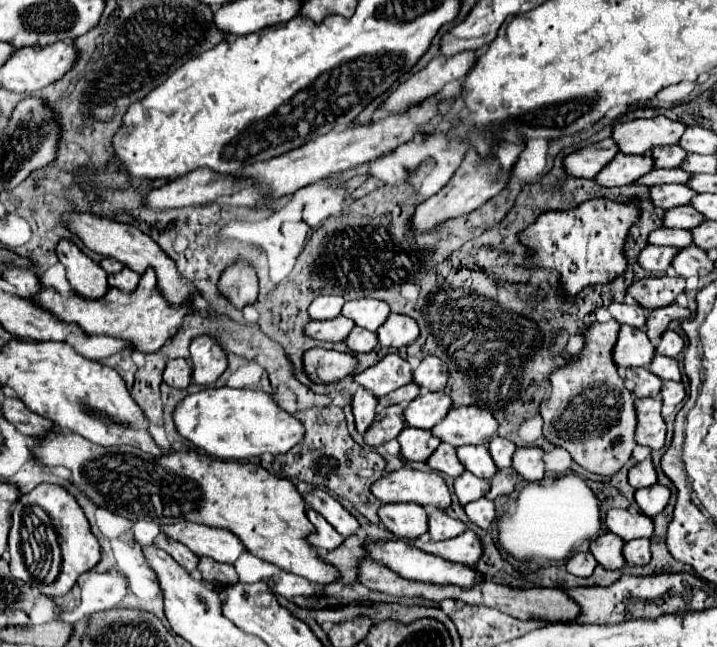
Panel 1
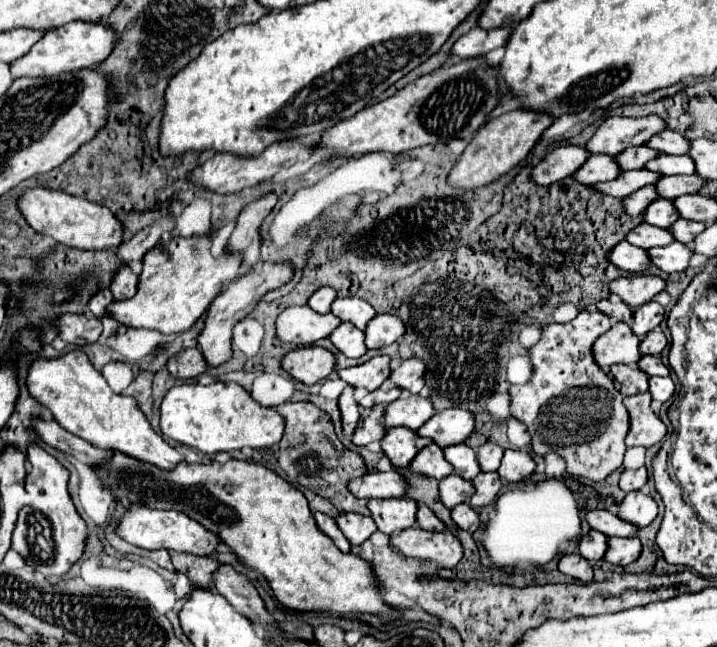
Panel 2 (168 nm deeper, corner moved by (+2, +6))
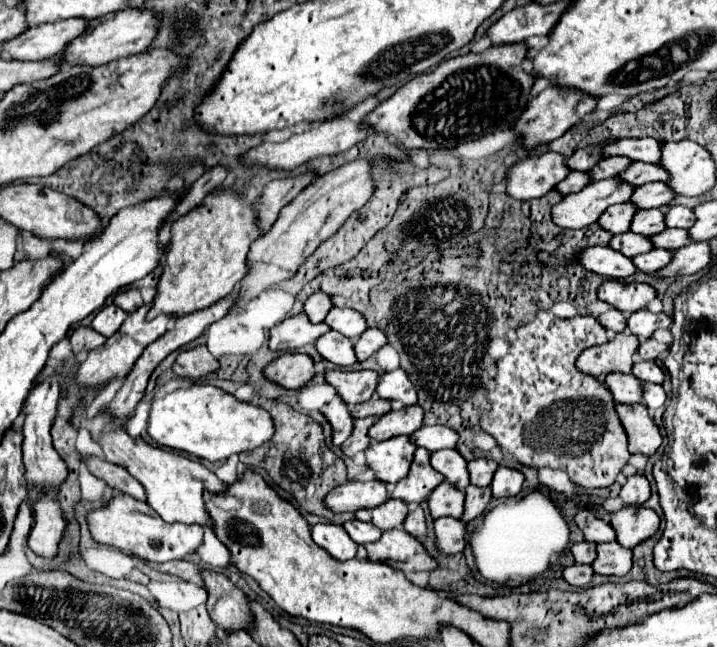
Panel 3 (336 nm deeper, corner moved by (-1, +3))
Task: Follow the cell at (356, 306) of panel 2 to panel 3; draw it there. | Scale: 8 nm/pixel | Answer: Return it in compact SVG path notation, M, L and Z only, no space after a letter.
M333 306L329 310L325 324L349 340L357 340L361 336L361 332L365 332L365 328L367 328L365 318L359 312L351 310L351 308L337 308L337 306Z

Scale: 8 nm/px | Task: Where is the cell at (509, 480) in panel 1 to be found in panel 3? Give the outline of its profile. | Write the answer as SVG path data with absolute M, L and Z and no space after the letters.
M467 486L465 488L465 512L461 516L463 522L471 522L479 514L483 514L485 506L491 502L491 488L475 488Z

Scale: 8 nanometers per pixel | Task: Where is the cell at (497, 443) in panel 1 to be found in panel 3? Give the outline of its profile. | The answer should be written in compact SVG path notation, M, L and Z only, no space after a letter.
M477 458L477 460L471 460L467 464L467 470L469 470L469 482L473 486L489 486L491 480L493 480L493 474L497 470L497 464L493 460L487 460L487 458Z

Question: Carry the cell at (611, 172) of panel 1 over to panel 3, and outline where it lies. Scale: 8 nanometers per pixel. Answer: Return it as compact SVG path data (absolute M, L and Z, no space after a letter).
M569 172L567 178L555 186L555 190L557 190L561 196L567 196L567 194L579 192L585 184L589 184L587 172Z

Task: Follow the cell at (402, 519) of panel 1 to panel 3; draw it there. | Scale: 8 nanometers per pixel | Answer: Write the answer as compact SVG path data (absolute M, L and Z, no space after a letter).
M387 500L373 510L357 510L355 512L357 520L377 524L381 530L401 528L405 516L407 516L407 506L401 500Z

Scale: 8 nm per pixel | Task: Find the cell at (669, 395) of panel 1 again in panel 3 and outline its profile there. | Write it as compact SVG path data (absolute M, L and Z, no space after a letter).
M651 382L643 384L643 404L647 406L647 410L655 412L659 406L663 406L665 398L667 398L665 390L659 384L651 384Z

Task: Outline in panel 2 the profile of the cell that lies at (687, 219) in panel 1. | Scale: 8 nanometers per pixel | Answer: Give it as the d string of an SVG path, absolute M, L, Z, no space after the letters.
M658 199L644 211L644 221L656 227L668 229L668 225L674 225L680 219L680 213L676 211L672 199Z

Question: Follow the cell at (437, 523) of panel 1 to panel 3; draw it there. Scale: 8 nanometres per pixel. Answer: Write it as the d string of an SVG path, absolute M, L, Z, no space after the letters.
M417 506L413 512L407 514L407 518L403 522L403 530L409 532L417 540L423 540L425 538L427 526L425 526L425 514L423 514L423 508L421 506Z

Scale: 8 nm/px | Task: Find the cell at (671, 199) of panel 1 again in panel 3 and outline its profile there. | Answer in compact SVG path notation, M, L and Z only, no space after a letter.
M627 202L627 204L613 204L611 208L607 208L607 212L601 214L601 218L597 222L599 222L599 226L605 232L621 234L621 232L629 230L633 214L635 214L635 208L631 208L631 202Z

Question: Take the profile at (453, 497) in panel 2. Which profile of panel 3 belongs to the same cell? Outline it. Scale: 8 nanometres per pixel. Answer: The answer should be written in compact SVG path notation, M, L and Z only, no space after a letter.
M441 482L429 496L429 510L433 518L441 516L451 516L451 518L461 518L463 514L463 502L465 494L457 488L451 488L447 482Z

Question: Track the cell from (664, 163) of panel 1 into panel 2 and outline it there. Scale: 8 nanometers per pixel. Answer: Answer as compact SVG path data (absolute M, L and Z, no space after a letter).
M640 145L640 147L632 147L632 149L626 149L624 153L620 153L616 157L618 165L622 171L628 171L628 169L644 169L644 165L650 161L650 159L656 159L658 155L662 155L660 151L656 153L656 149L650 149L646 145Z

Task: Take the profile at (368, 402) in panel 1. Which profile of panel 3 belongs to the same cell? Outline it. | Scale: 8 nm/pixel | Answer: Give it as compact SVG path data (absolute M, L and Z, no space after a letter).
M335 396L329 404L325 404L321 408L321 414L329 420L329 424L333 428L333 446L341 446L353 428L353 418L351 418L347 406L343 404L343 400L339 400L339 396Z

